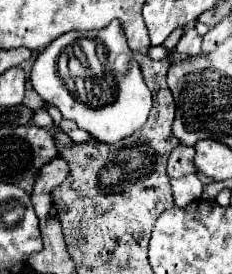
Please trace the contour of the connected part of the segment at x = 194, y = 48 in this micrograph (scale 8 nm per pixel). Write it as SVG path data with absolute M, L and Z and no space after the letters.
M189 26L185 30L185 34L181 36L181 40L175 46L175 52L183 54L183 56L195 56L201 52L201 36L197 34L197 30L193 26Z

